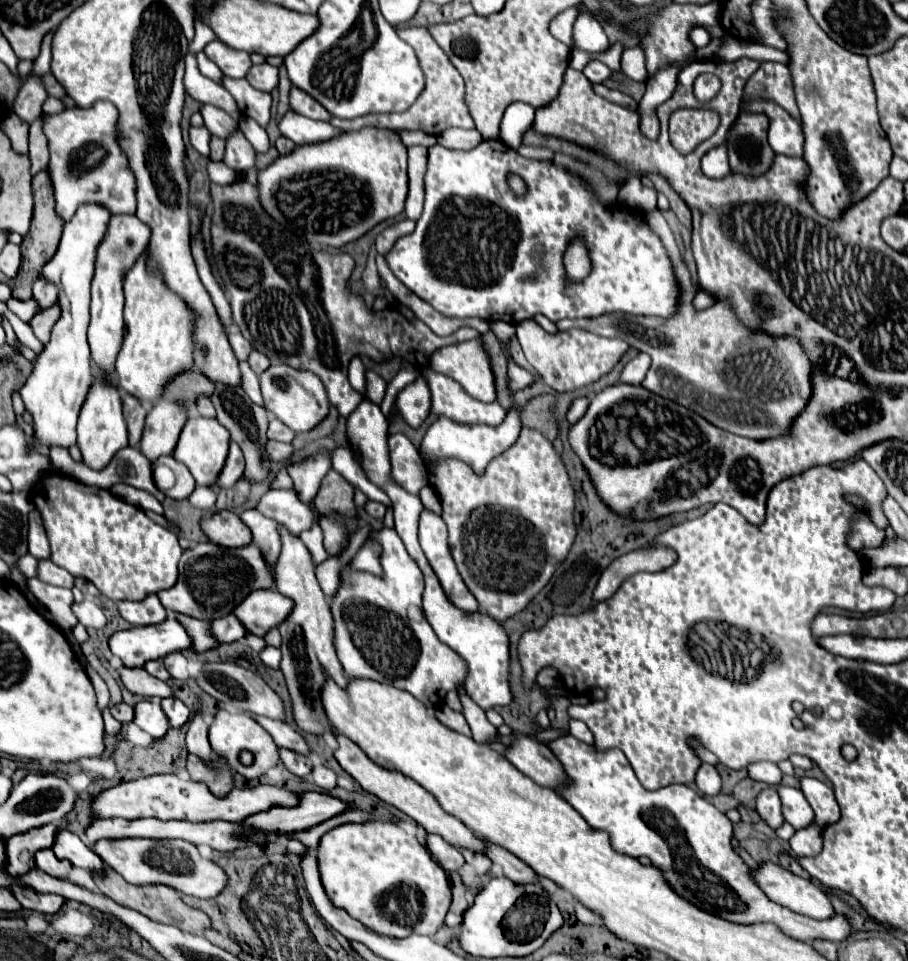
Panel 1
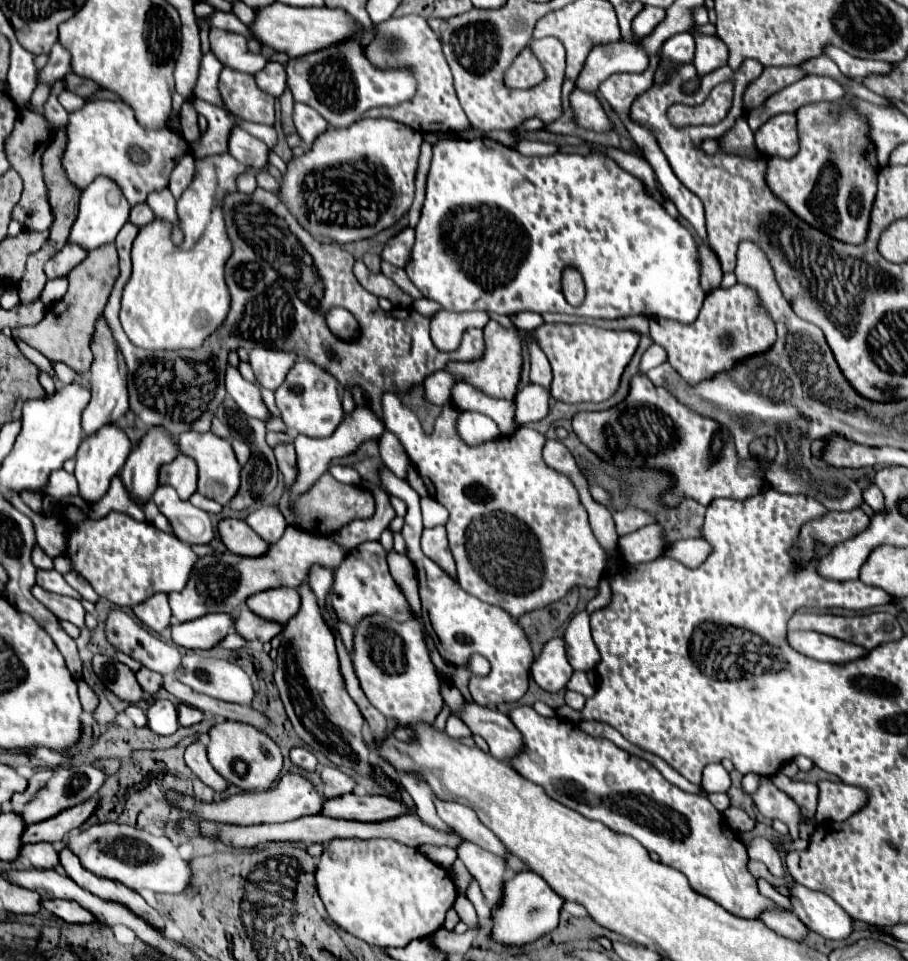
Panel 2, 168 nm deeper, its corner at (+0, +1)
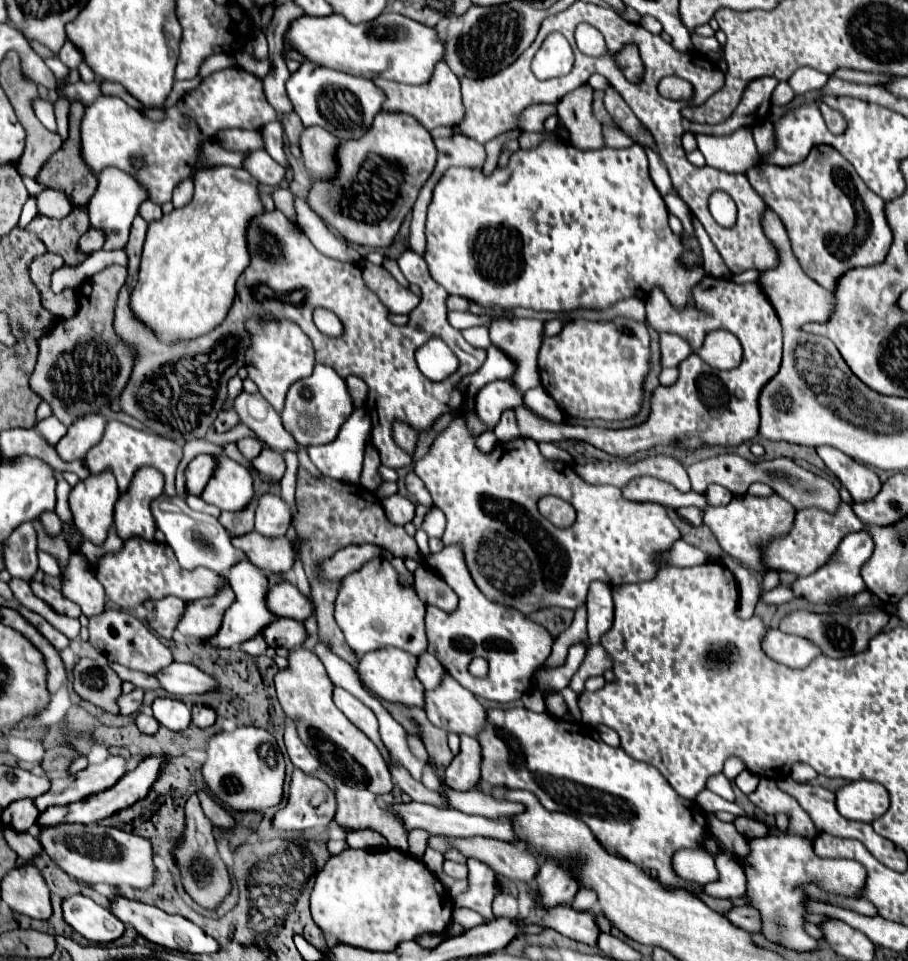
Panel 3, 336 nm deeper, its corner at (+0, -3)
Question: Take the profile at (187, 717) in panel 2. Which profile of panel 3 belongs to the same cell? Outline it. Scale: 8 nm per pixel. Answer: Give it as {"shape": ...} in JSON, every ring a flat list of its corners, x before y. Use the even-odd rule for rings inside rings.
{"shape":[[195,705,193,707,193,725,195,727,209,727,209,725,213,725,215,723,215,713,213,713,213,709,209,709,209,707,205,707,205,705]]}

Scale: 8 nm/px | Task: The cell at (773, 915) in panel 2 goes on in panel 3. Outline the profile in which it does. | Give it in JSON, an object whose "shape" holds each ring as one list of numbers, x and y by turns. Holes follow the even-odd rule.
{"shape":[[749,905,735,907,733,911,729,911,727,919,731,923,735,923,737,927,743,927,743,929,747,929,751,933,759,933,759,929,761,929,761,921,759,921,761,915,759,915,759,911,755,907,749,907]]}

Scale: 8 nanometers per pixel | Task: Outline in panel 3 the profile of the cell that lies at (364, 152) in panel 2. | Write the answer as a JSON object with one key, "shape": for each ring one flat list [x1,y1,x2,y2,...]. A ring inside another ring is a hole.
{"shape":[[379,113,361,139,339,143,337,173,331,179,313,179,307,203,345,241,387,247,417,201,435,159,437,151,431,135,413,117]]}

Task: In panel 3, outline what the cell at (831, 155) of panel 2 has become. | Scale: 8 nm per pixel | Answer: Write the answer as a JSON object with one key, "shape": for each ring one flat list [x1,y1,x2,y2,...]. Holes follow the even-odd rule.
{"shape":[[817,145,805,161,791,167,775,167,759,163,747,171,749,183,763,197,767,207,779,215,791,241,791,249,801,263,801,269,821,287,833,291,839,275,853,267,869,267,881,263,891,247,891,231,883,213,885,201,875,195,857,175,855,167,829,145]]}

